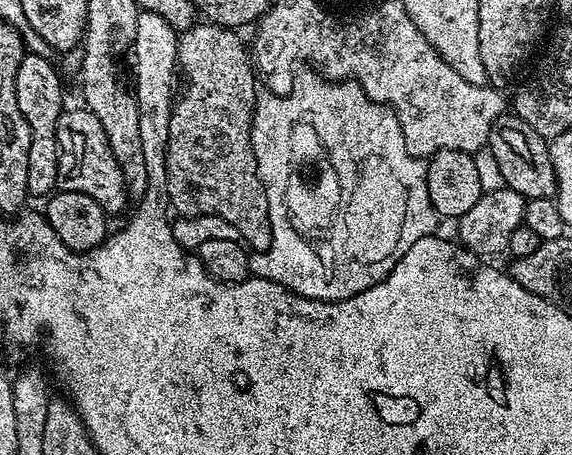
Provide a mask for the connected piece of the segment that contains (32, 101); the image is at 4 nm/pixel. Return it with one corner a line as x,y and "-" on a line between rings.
29,52
20,60
20,72
16,74
16,98
20,100
20,112
28,120
30,147
28,148
28,195
31,199
45,199
55,193
58,186
58,141
56,124
60,120
62,103
62,78
51,59
44,54

